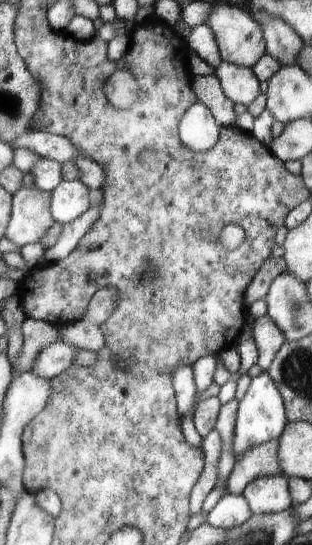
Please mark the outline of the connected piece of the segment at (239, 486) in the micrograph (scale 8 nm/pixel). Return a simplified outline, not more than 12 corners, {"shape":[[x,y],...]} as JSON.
{"shape":[[278,439],[250,445],[234,463],[227,492],[282,475]]}

